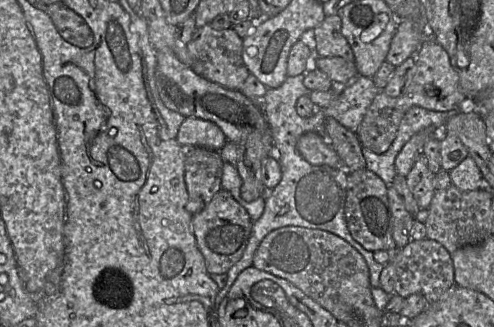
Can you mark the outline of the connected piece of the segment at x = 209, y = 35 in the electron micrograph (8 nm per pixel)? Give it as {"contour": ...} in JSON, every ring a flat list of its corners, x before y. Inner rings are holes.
{"contour":[[206,24,196,28,186,47,194,59,193,70,197,74,225,88,241,90,250,71,242,58,243,38,239,37,232,27,216,30,210,24]]}

